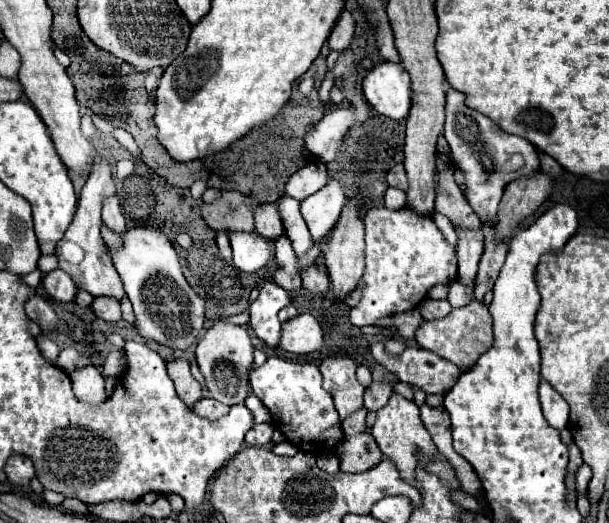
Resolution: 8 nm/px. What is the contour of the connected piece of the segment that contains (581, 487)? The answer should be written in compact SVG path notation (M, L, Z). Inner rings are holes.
M583 463L581 466L579 467L579 470L584 469L584 471L579 471L577 476L575 474L575 491L577 495L579 493L587 495L589 489L589 483L592 478L592 470L585 463ZM580 472L584 474L580 475Z

